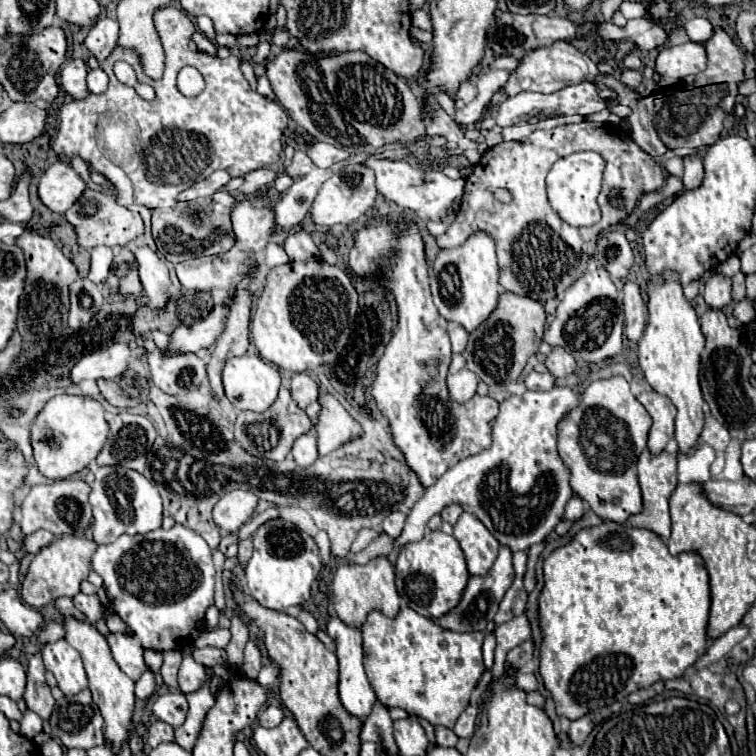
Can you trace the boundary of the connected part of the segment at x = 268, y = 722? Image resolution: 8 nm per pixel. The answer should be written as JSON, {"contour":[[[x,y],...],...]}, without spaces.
{"contour":[[[269,705],[269,707],[265,707],[261,711],[259,725],[261,727],[277,727],[281,723],[281,719],[283,719],[283,711],[279,707],[275,707],[275,705]]]}

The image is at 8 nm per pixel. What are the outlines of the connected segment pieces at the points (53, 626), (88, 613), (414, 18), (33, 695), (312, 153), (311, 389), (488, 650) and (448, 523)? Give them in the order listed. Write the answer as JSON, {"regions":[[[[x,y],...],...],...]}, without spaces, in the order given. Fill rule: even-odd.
{"regions":[[[[52,621],[47,623],[43,629],[38,633],[38,640],[46,645],[47,643],[54,643],[55,641],[63,638],[65,631],[63,631],[63,626],[61,624]]],[[[79,593],[79,595],[73,597],[73,603],[87,617],[87,621],[91,621],[93,625],[97,621],[105,619],[105,607],[101,605],[97,595],[83,595],[83,593]]],[[[418,9],[411,13],[411,23],[424,31],[432,31],[431,18],[427,11],[424,9]]],[[[35,653],[29,661],[29,667],[27,667],[25,703],[41,719],[49,719],[49,715],[55,707],[55,699],[51,695],[51,689],[45,683],[45,667],[43,667],[43,661],[41,661],[41,653]]],[[[315,141],[313,145],[303,145],[307,155],[311,157],[311,161],[317,165],[317,167],[331,167],[333,163],[337,161],[343,161],[349,157],[347,151],[343,149],[337,149],[329,143],[323,143],[323,141]]],[[[295,373],[295,377],[291,377],[289,381],[289,389],[301,409],[305,409],[319,397],[319,385],[309,373]]],[[[487,635],[483,643],[483,659],[487,669],[493,665],[493,651],[495,651],[495,635]]],[[[447,505],[443,511],[441,511],[441,517],[443,517],[443,523],[445,523],[445,529],[447,527],[453,527],[455,525],[455,521],[459,519],[459,515],[463,513],[463,509],[459,507],[459,505]]]]}

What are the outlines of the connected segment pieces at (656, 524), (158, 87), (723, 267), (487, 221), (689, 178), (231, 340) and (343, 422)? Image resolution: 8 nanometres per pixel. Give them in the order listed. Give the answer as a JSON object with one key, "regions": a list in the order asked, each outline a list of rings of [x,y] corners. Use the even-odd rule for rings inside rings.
{"regions":[[[[645,449],[639,455],[639,463],[637,463],[637,475],[639,475],[639,485],[641,485],[641,493],[643,493],[643,511],[639,515],[629,517],[629,525],[633,527],[641,527],[641,529],[649,529],[653,533],[657,533],[663,541],[669,539],[669,531],[671,531],[671,521],[669,521],[669,497],[677,487],[677,455],[673,453],[659,453],[659,455],[651,455],[649,449]]],[[[163,7],[153,15],[153,23],[155,23],[155,31],[159,33],[159,39],[165,47],[165,73],[159,81],[153,81],[143,71],[135,71],[135,73],[137,73],[141,83],[149,83],[155,87],[157,99],[151,103],[143,101],[135,93],[133,87],[121,85],[115,79],[115,75],[113,75],[113,63],[115,61],[123,59],[135,69],[135,53],[131,49],[115,47],[113,53],[101,63],[101,67],[105,67],[105,73],[109,73],[109,77],[111,77],[109,89],[103,95],[89,93],[85,99],[79,99],[79,101],[73,99],[61,107],[59,133],[53,141],[53,151],[57,155],[65,155],[65,157],[81,157],[95,171],[105,175],[115,185],[119,203],[129,205],[129,199],[131,201],[135,199],[135,203],[151,207],[151,209],[175,205],[177,195],[183,189],[191,187],[195,177],[199,177],[199,175],[207,177],[215,169],[225,169],[225,171],[229,171],[231,177],[243,177],[255,169],[275,165],[281,157],[281,151],[283,151],[281,137],[283,137],[283,129],[287,127],[287,121],[289,121],[285,109],[279,103],[275,103],[273,99],[263,97],[251,89],[251,85],[247,83],[247,79],[243,77],[243,73],[239,69],[239,59],[235,55],[231,55],[229,59],[219,59],[215,55],[189,51],[187,43],[193,35],[195,25],[191,23],[191,19],[181,9]],[[185,65],[197,67],[197,71],[205,79],[203,93],[193,97],[193,99],[187,99],[175,87],[177,73]]],[[[733,255],[723,263],[720,263],[716,267],[716,272],[720,273],[721,275],[729,276],[730,278],[732,278],[733,275],[740,271],[740,267],[741,264],[739,257]]],[[[581,121],[577,125],[555,127],[549,131],[533,131],[527,139],[499,143],[481,157],[481,161],[473,167],[473,173],[467,177],[465,195],[457,219],[441,237],[437,237],[437,245],[443,249],[451,249],[461,245],[471,233],[479,229],[489,233],[497,243],[503,289],[545,303],[547,299],[553,299],[557,295],[555,283],[565,283],[567,289],[585,273],[589,257],[595,253],[599,233],[605,227],[613,225],[613,221],[621,221],[625,215],[629,215],[639,197],[643,193],[661,189],[663,181],[665,175],[659,163],[655,163],[643,149],[639,149],[619,125],[615,125],[613,129],[613,125],[609,123]],[[577,151],[599,153],[605,159],[607,167],[597,199],[603,217],[597,225],[587,229],[577,229],[563,223],[551,209],[545,193],[545,177],[551,165],[557,159]],[[493,187],[509,189],[513,201],[509,205],[497,201],[491,191]],[[613,189],[621,191],[623,209],[611,207],[609,195]]],[[[693,153],[693,155],[687,155],[685,159],[685,171],[683,171],[683,187],[689,191],[689,189],[697,189],[703,181],[703,161]]],[[[247,259],[247,271],[235,287],[235,297],[229,301],[229,313],[225,321],[223,333],[215,341],[213,355],[207,365],[207,375],[211,381],[211,389],[217,395],[223,395],[221,385],[221,369],[227,359],[245,355],[249,347],[249,311],[251,311],[251,283],[255,279],[255,271],[259,261]]],[[[329,393],[319,397],[321,411],[317,421],[317,441],[319,441],[319,455],[327,455],[347,441],[353,441],[363,435],[361,425],[345,411],[345,407]]]]}

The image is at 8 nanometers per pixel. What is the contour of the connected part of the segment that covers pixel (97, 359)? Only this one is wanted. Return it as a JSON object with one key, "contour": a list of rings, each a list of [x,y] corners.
{"contour":[[[115,343],[111,347],[101,347],[89,353],[85,353],[83,359],[77,361],[77,365],[71,371],[71,379],[75,383],[83,379],[115,379],[119,373],[123,373],[131,359],[143,359],[147,357],[147,349],[143,347],[131,347],[129,343]]]}

